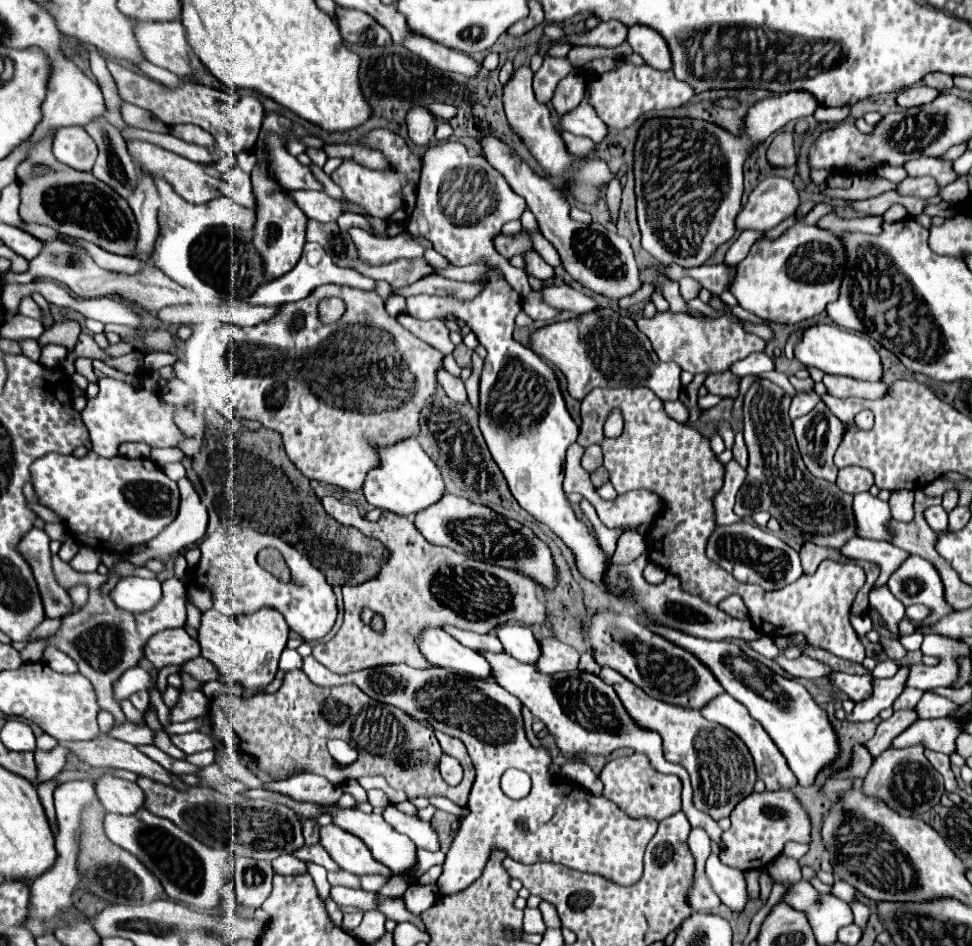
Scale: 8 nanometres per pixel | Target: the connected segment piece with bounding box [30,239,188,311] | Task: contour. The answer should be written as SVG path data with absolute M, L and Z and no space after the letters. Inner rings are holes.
M44 239L44 249L30 261L30 273L34 277L46 277L54 279L62 285L66 285L72 293L76 293L82 299L94 299L94 297L106 297L106 295L118 295L124 301L146 311L160 309L158 305L180 305L188 301L188 291L180 287L176 281L166 277L160 269L146 265L142 271L134 275L106 271L94 263L94 259L86 253L82 245L78 245L76 239Z

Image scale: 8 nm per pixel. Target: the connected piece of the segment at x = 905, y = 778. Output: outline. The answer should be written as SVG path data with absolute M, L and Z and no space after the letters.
M912 745L904 749L888 747L886 751L882 751L882 755L874 759L868 775L864 777L862 791L866 795L884 799L900 815L916 817L940 803L940 797L944 793L944 783L942 783L942 775L936 773L936 769L924 757L924 745L916 745L916 747Z

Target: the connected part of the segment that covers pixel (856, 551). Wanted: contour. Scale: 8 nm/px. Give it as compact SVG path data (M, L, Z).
M852 537L848 539L842 547L840 553L848 559L854 561L872 561L878 563L882 567L882 573L876 581L874 587L882 587L886 585L890 573L896 571L896 567L908 557L906 551L890 545L890 543L882 543L882 541L872 541L872 539L860 539L860 537Z

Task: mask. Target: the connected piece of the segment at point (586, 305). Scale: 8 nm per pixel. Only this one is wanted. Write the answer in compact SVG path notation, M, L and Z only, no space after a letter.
M568 285L548 287L548 289L542 291L542 295L544 295L544 299L546 299L550 305L554 305L554 307L558 307L558 309L572 311L572 313L576 313L576 315L584 315L584 313L588 313L588 311L598 309L596 301L594 301L590 295L586 295L586 293L582 293L580 289L576 289L576 287L568 287Z

